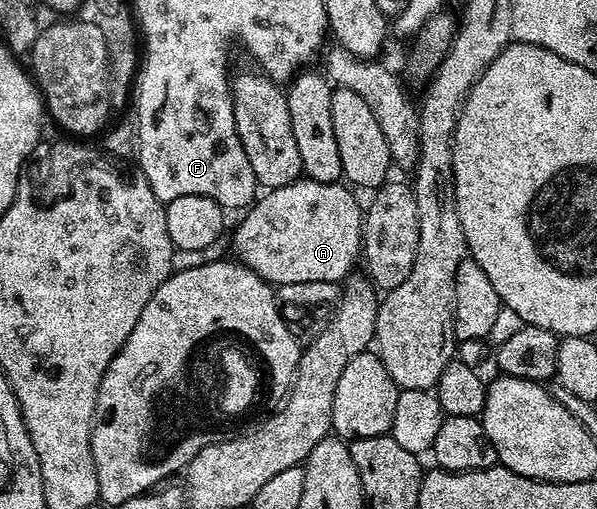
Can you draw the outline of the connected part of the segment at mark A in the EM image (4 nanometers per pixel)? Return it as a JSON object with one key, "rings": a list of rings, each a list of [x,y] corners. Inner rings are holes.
{"rings":[[[308,177],[299,178],[282,187],[268,188],[242,214],[246,215],[242,217],[241,224],[233,235],[236,258],[256,275],[263,277],[266,283],[277,287],[295,285],[298,281],[340,284],[356,263],[358,266],[363,251],[363,207],[362,204],[357,204],[352,193],[354,194],[344,182],[324,183]]]}

